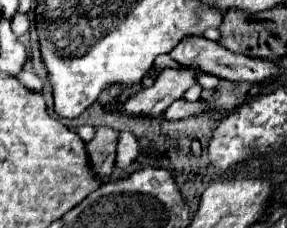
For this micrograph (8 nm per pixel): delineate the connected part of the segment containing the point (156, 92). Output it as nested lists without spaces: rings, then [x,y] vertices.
[[[164,68],[154,86],[140,90],[138,94],[130,96],[124,104],[126,114],[144,114],[144,116],[158,116],[162,114],[174,100],[182,98],[186,90],[198,84],[198,76],[202,76],[200,68]]]

